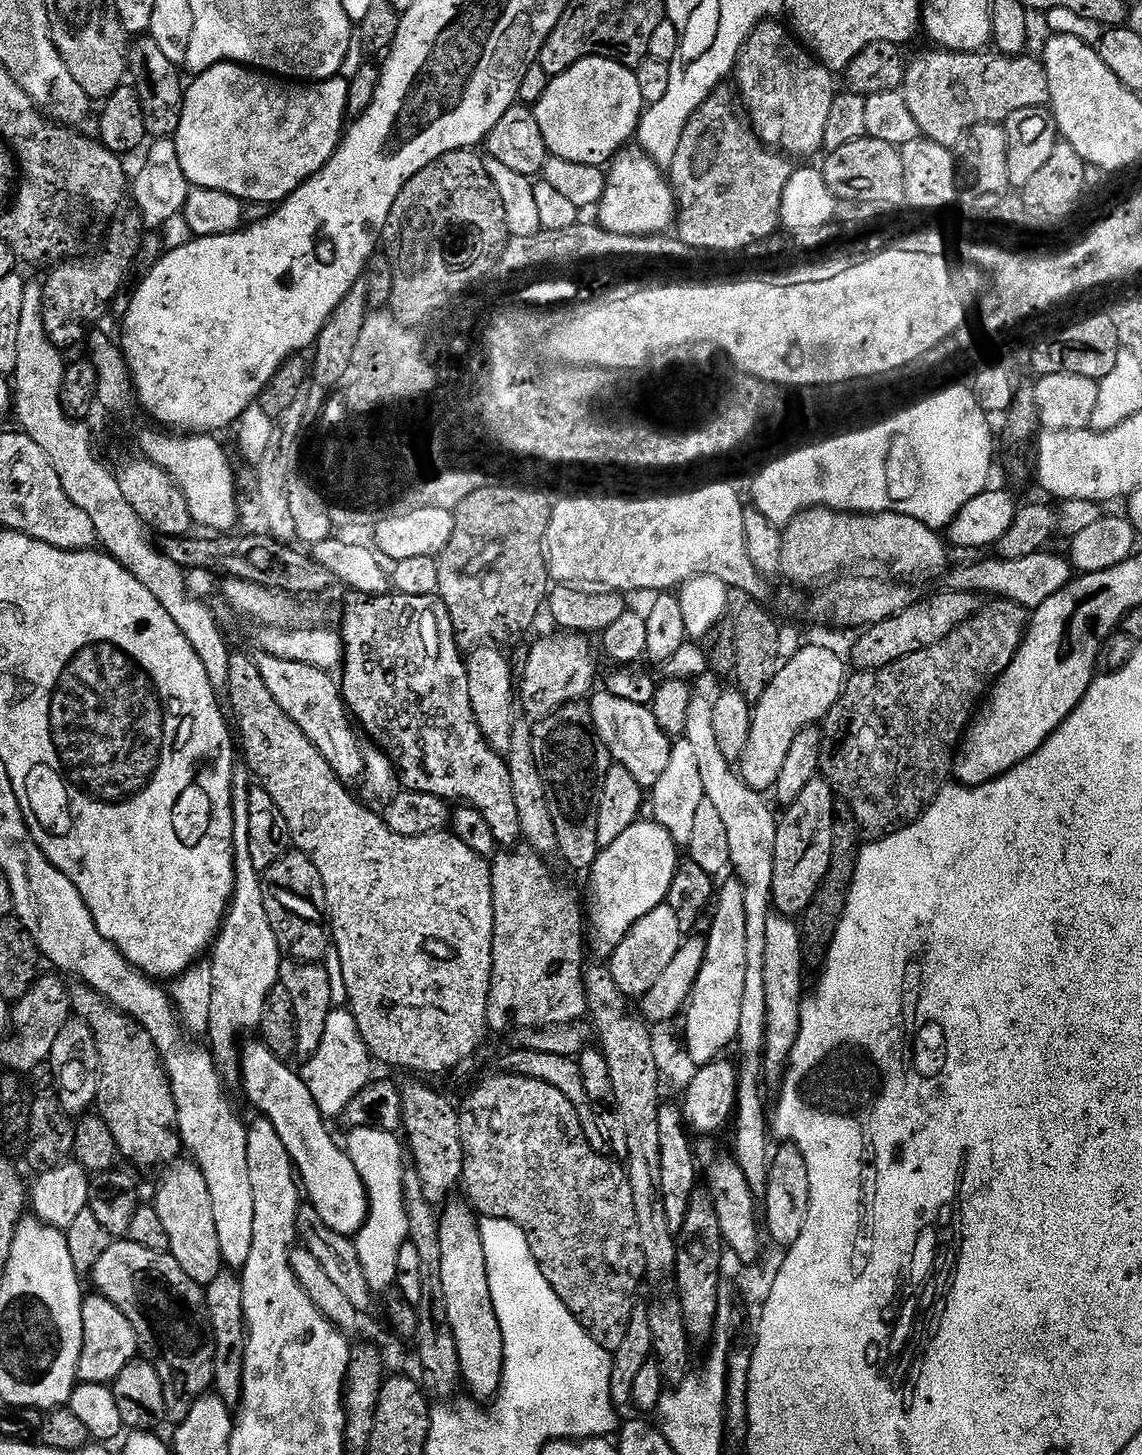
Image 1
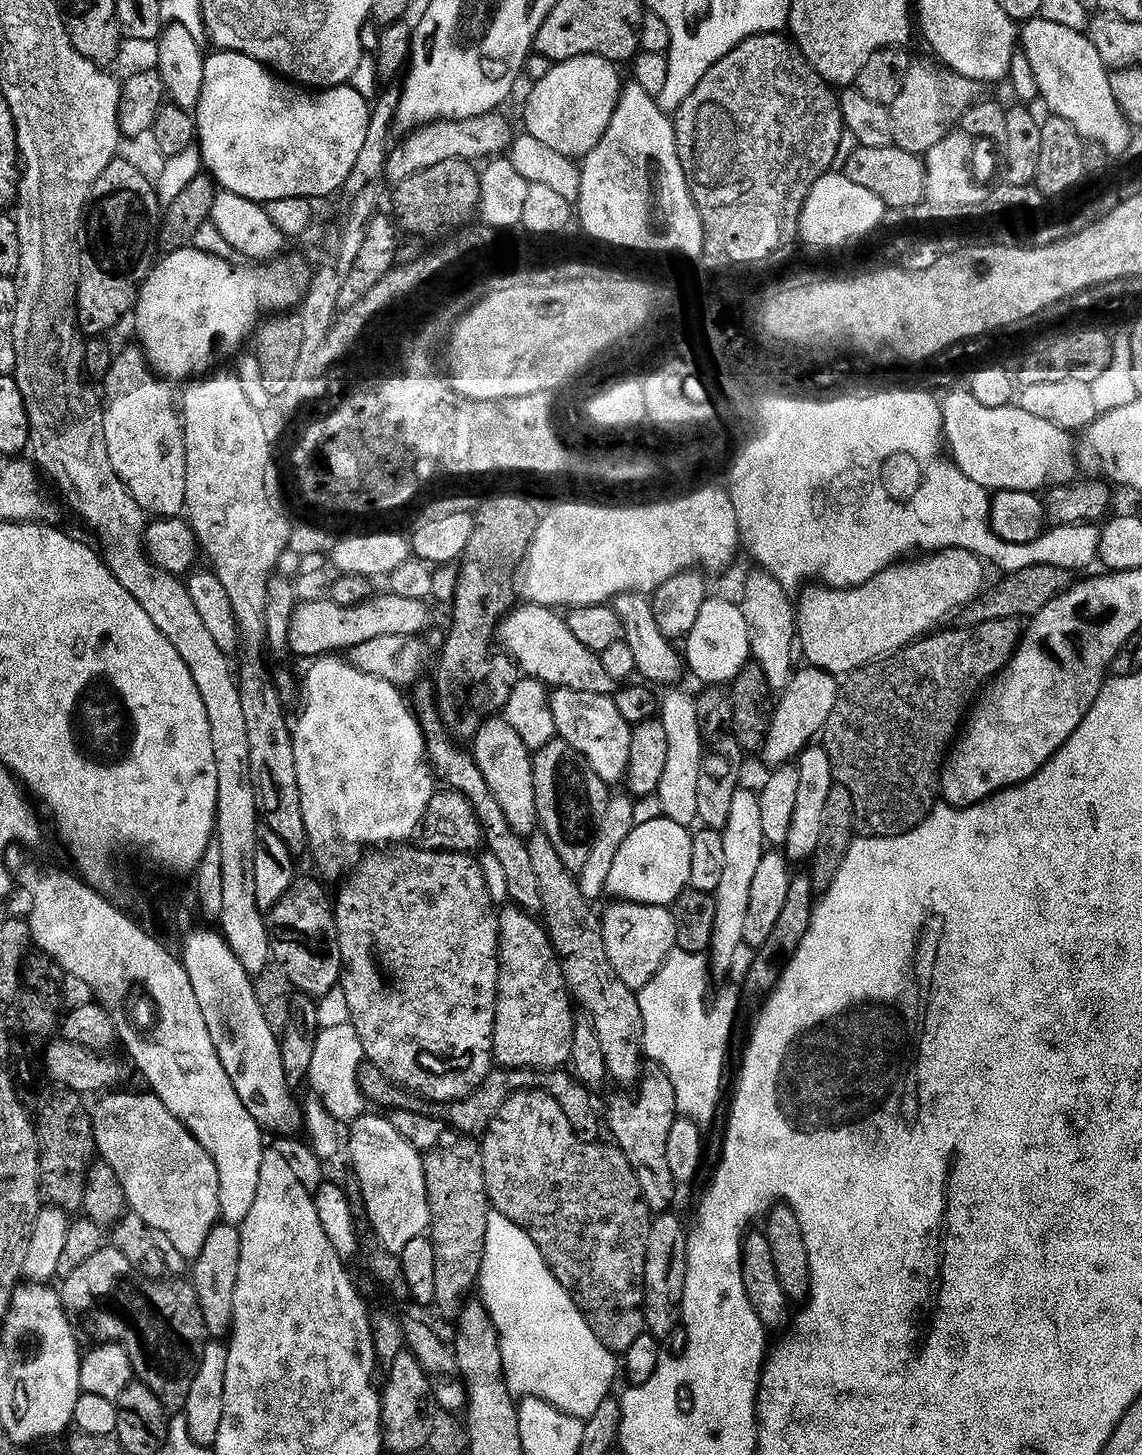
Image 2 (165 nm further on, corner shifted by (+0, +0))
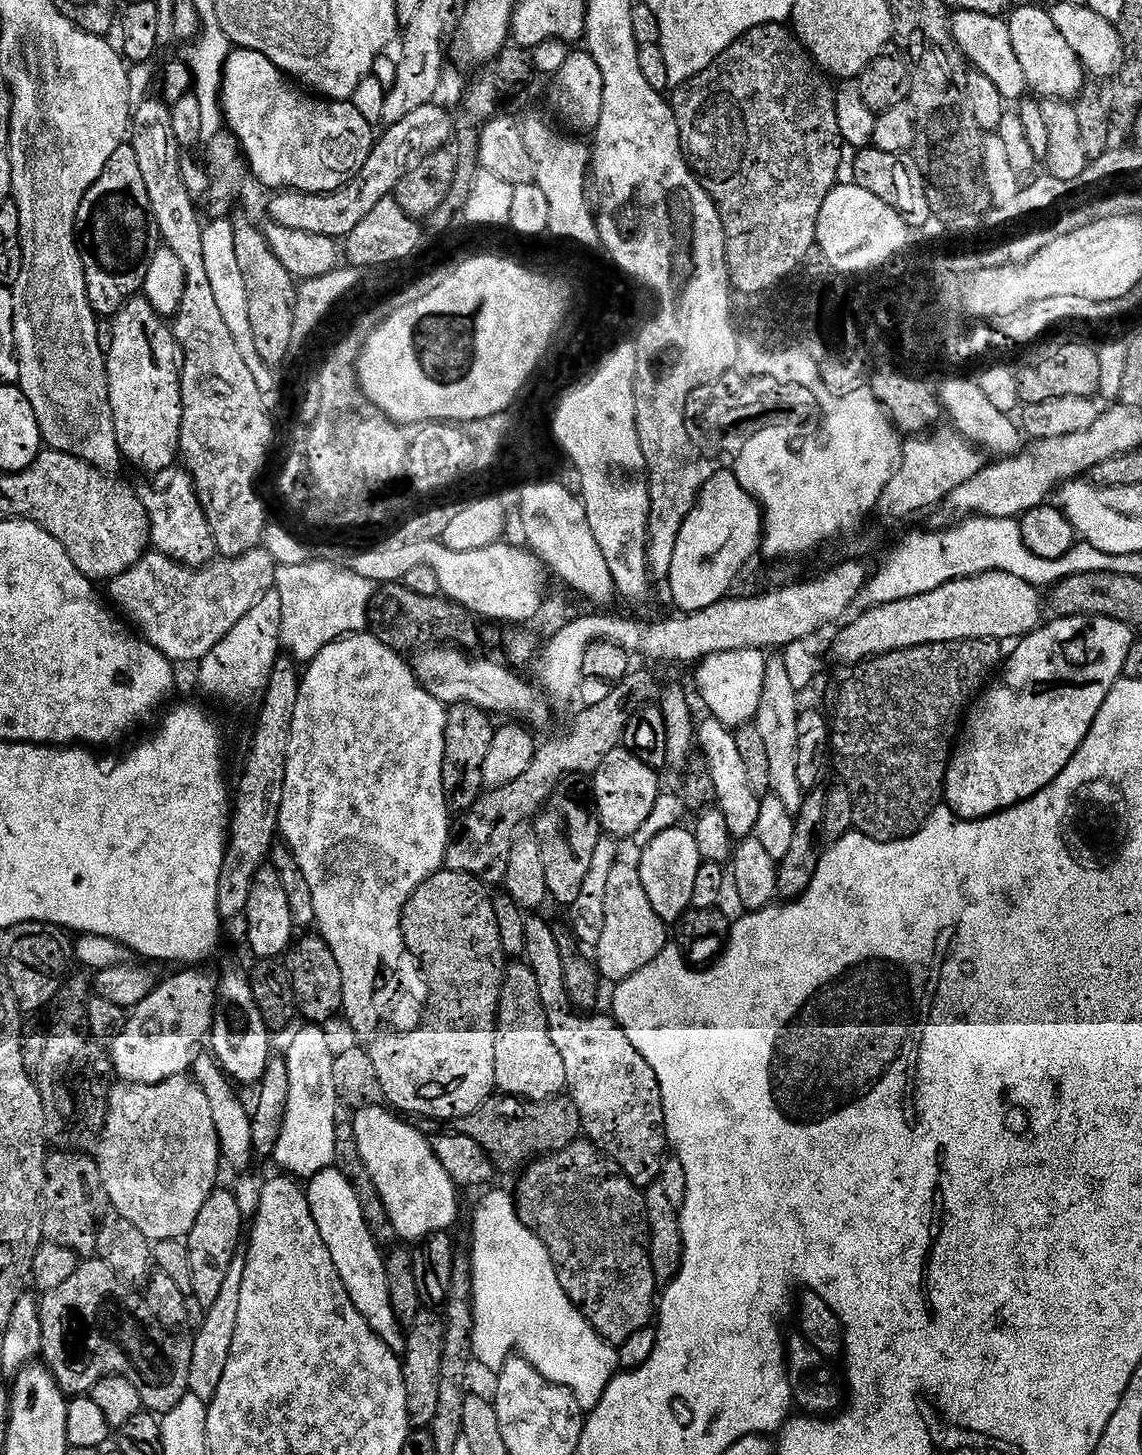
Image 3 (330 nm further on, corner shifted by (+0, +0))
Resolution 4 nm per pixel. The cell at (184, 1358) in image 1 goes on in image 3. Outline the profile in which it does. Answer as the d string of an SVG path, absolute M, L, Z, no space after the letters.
M99 1258L77 1263L74 1274L54 1290L39 1297L42 1324L42 1363L58 1382L65 1397L83 1397L103 1376L121 1376L138 1390L144 1408L153 1414L168 1413L189 1394L192 1340L183 1340L175 1331L163 1328L150 1314L150 1306L139 1291L133 1290L116 1276Z

